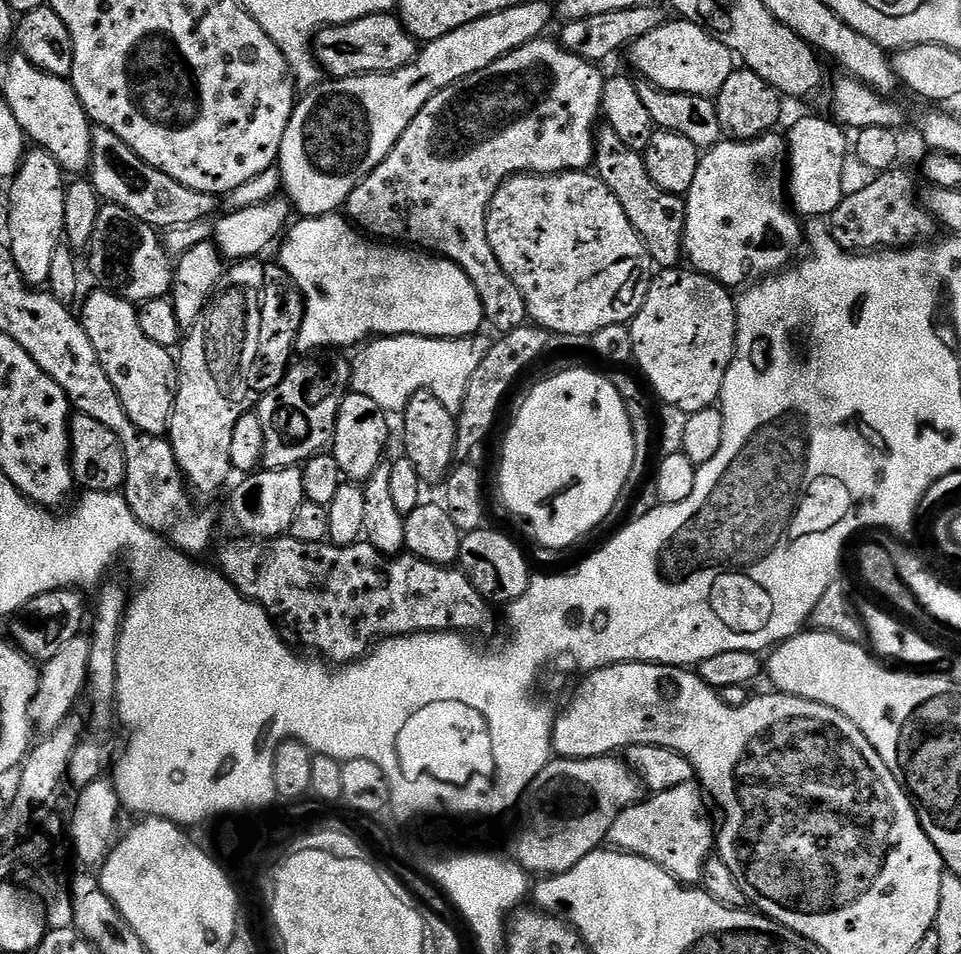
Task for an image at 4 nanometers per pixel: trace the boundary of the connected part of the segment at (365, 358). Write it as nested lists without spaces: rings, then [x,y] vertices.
[[[484,334],[474,336],[457,336],[455,338],[441,338],[438,336],[381,336],[367,341],[351,357],[352,383],[351,391],[366,394],[366,398],[378,402],[378,406],[389,414],[403,413],[404,408],[419,392],[429,392],[454,414],[459,413],[462,402],[466,398],[466,386],[470,386],[470,378],[474,378],[474,370],[482,363],[488,353],[489,337]]]

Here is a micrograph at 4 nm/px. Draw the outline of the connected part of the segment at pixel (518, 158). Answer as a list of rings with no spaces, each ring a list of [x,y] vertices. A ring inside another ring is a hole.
[[[548,39],[532,40],[526,46],[498,58],[498,62],[486,66],[486,70],[482,70],[478,74],[470,74],[465,80],[454,82],[450,86],[446,86],[446,90],[434,94],[434,98],[430,98],[430,102],[426,102],[426,106],[422,106],[422,110],[418,110],[414,122],[410,122],[410,126],[406,126],[406,130],[402,134],[402,138],[398,138],[394,150],[390,150],[388,157],[356,187],[354,194],[350,194],[346,205],[347,219],[357,229],[367,233],[369,237],[379,238],[384,242],[399,242],[404,246],[415,246],[429,254],[442,256],[459,266],[470,278],[470,282],[474,282],[474,290],[478,290],[478,298],[482,298],[485,321],[489,325],[493,324],[498,330],[497,333],[500,334],[525,327],[529,314],[518,286],[514,286],[514,282],[510,282],[506,270],[502,270],[498,258],[494,258],[494,250],[490,250],[490,238],[486,238],[486,214],[494,194],[509,176],[521,174],[555,176],[557,172],[579,172],[587,169],[593,163],[596,155],[596,131],[598,121],[602,116],[600,103],[606,79],[605,73],[600,73],[596,69],[599,67],[593,61],[578,58],[578,54],[570,54],[570,50],[566,50],[555,39]]]

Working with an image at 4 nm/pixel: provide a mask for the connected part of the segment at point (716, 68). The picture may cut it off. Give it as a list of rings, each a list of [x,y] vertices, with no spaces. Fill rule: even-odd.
[[[683,18],[669,19],[658,26],[658,30],[650,30],[646,38],[638,38],[638,42],[632,44],[630,55],[633,66],[647,83],[667,92],[691,96],[715,97],[734,70],[734,57],[729,48],[722,46],[722,42],[702,26]]]

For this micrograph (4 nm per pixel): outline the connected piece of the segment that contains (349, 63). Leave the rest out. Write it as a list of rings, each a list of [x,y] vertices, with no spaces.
[[[380,12],[349,24],[321,28],[316,33],[314,51],[317,64],[329,77],[375,76],[381,72],[397,72],[402,66],[412,63],[418,55],[418,41],[395,15]]]

